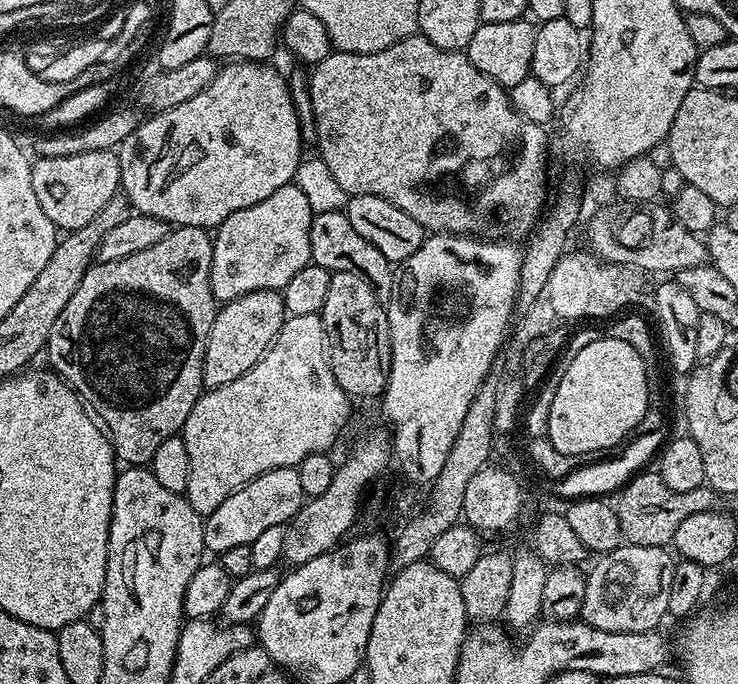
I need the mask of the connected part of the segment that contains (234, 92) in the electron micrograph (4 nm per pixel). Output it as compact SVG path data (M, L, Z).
M232 62L229 64L232 65L226 69L223 67L217 73L214 82L210 86L206 86L206 90L202 90L202 94L194 94L194 98L190 98L190 102L182 102L176 108L167 108L164 112L149 115L148 121L145 119L140 122L136 131L130 133L120 143L118 147L120 186L123 195L128 198L128 203L139 215L153 216L159 220L164 220L169 226L215 230L220 227L223 220L230 218L230 214L234 214L246 206L254 206L254 202L262 202L262 198L270 198L270 194L274 194L274 190L293 183L295 172L302 161L302 154L300 154L302 141L300 139L300 127L298 126L298 114L292 105L287 79L281 74L279 76L271 68L273 65L268 62Z

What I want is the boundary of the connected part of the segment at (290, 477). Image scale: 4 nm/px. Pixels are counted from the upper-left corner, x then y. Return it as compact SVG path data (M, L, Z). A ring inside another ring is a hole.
M295 468L270 470L248 484L243 484L214 514L204 520L204 546L209 553L219 554L234 546L255 545L259 536L267 534L271 528L279 529L287 525L298 514L306 502L302 481L298 479Z

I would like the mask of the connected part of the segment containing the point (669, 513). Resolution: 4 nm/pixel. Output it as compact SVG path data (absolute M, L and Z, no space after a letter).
M641 470L625 484L614 500L614 507L618 516L618 526L621 537L629 544L638 546L658 546L663 548L671 545L674 530L678 530L683 520L690 518L690 514L702 514L713 511L717 507L717 493L705 486L698 490L670 490L666 482L662 482L659 471Z

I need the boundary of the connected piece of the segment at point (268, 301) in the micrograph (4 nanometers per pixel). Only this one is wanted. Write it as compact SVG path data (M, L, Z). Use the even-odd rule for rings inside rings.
M258 290L227 301L217 311L214 326L210 326L202 366L205 389L226 386L226 382L234 382L234 378L242 378L242 374L249 372L272 347L272 341L282 330L285 319L284 298L276 290Z

